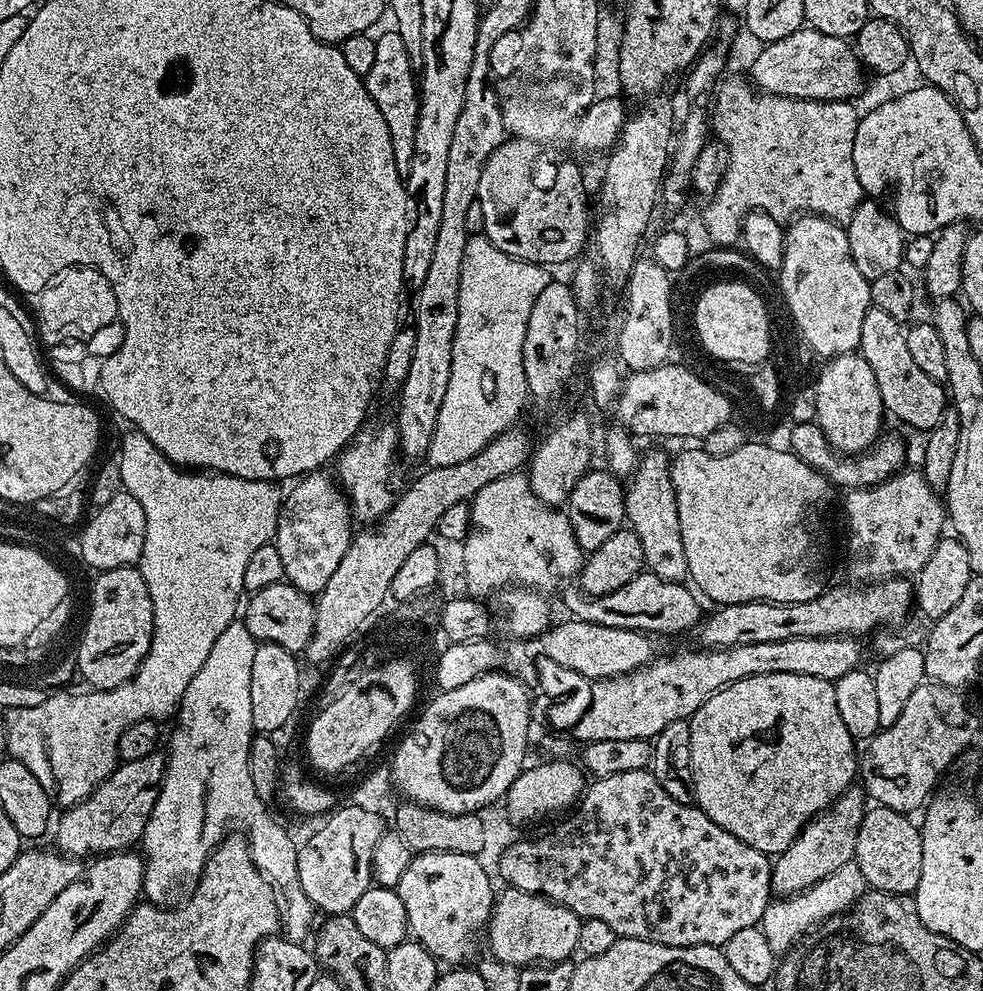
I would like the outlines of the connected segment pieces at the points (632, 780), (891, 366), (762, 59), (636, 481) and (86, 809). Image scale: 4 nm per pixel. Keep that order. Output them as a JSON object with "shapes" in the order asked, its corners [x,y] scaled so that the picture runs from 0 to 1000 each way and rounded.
{"shapes":[[[[647,776],[639,780],[603,786],[595,794],[588,810],[578,822],[573,824],[575,827],[567,836],[560,837],[554,844],[545,844],[542,848],[522,847],[514,862],[511,863],[510,886],[514,893],[529,899],[537,899],[541,903],[553,904],[556,908],[578,915],[584,922],[590,924],[592,929],[608,927],[616,930],[628,947],[633,945],[653,947],[657,951],[669,951],[673,955],[710,955],[711,953],[736,955],[746,942],[751,942],[751,938],[770,935],[787,907],[785,902],[786,869],[781,863],[775,858],[767,858],[767,854],[759,854],[759,850],[755,850],[755,846],[747,846],[743,838],[734,838],[734,834],[730,834],[730,829],[722,826],[713,815],[708,814],[707,810],[686,809],[686,805],[682,805],[682,801],[678,801],[678,797],[669,793],[662,778]]],[[[886,310],[877,321],[877,341],[873,358],[881,361],[885,373],[889,373],[889,385],[893,385],[893,398],[897,398],[899,415],[904,421],[913,420],[920,428],[928,432],[947,434],[959,420],[960,413],[965,411],[966,401],[961,388],[955,383],[938,377],[938,373],[926,361],[922,350],[922,331],[919,326],[897,313]]],[[[821,26],[808,30],[808,34],[800,34],[800,38],[791,38],[791,42],[778,44],[772,50],[774,52],[765,61],[763,81],[774,94],[783,97],[866,102],[879,85],[881,73],[870,47],[863,40],[836,34]]],[[[663,456],[660,460],[652,459],[647,475],[641,481],[641,487],[635,497],[635,519],[638,532],[649,541],[649,546],[653,547],[658,576],[669,579],[669,583],[699,586],[700,568],[698,555],[694,551],[694,535],[690,531],[690,507],[684,489],[681,457]]],[[[160,757],[149,761],[149,765],[119,770],[118,776],[87,806],[60,820],[55,831],[56,855],[70,864],[97,866],[141,853],[146,846],[149,829],[157,817],[157,809],[161,809],[168,766],[168,760]]]]}

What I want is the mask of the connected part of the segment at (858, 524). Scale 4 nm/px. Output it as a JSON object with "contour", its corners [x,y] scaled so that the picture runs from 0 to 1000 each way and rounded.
{"contour":[[[921,474],[914,479],[907,480],[901,486],[890,488],[888,492],[868,492],[862,497],[859,505],[859,521],[863,524],[863,577],[871,587],[890,587],[893,585],[905,585],[908,583],[924,583],[929,579],[935,579],[938,571],[942,571],[942,563],[950,556],[950,551],[956,542],[962,537],[962,509],[958,504],[957,497],[947,492],[939,477],[936,474]]]}

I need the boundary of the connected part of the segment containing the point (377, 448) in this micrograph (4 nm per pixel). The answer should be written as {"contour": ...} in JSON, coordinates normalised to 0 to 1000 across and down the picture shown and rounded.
{"contour":[[[398,423],[387,424],[384,428],[371,427],[362,437],[362,443],[346,457],[341,465],[341,479],[354,503],[358,520],[367,530],[374,531],[391,521],[402,508],[405,499],[403,492],[403,460],[407,443],[402,427]]]}

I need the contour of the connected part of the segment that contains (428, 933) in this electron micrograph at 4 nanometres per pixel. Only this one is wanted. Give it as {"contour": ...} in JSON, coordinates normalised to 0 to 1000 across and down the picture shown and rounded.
{"contour":[[[454,860],[420,863],[402,898],[405,906],[409,906],[409,914],[413,914],[415,939],[423,952],[456,975],[479,970],[476,968],[483,963],[484,952],[487,949],[489,952],[503,911],[503,894],[487,873],[485,863]]]}

